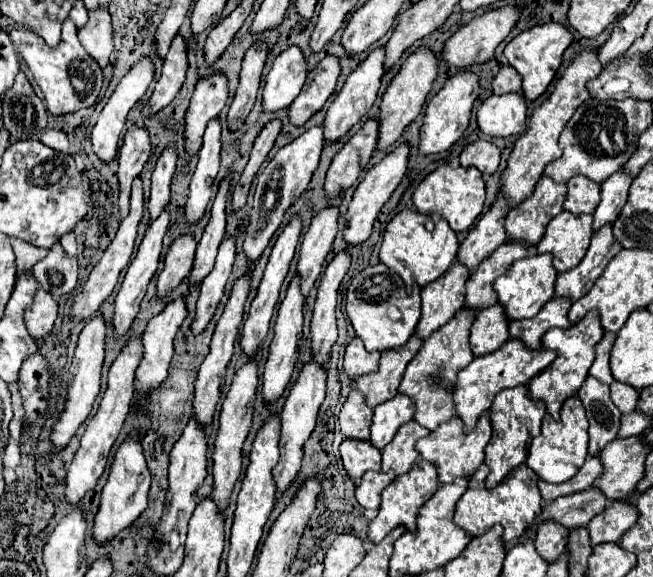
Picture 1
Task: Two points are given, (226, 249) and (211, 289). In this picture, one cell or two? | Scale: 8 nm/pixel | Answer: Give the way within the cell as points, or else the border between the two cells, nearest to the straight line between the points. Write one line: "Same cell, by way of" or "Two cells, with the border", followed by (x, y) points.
Same cell, by way of (220, 269)

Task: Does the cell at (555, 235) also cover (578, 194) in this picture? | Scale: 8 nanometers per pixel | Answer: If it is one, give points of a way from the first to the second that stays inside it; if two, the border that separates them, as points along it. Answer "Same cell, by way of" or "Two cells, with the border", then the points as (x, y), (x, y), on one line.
Two cells, with the border (564, 210), (573, 213), (573, 215), (593, 216)

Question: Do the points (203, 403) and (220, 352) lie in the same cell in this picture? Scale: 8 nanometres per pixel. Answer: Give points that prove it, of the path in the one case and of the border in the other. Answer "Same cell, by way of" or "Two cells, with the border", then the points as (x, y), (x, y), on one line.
Same cell, by way of (200, 390)

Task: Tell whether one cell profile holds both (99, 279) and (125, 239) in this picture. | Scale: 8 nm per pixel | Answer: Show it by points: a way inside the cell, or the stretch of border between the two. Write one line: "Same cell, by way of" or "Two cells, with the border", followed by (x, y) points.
Same cell, by way of (108, 257)

